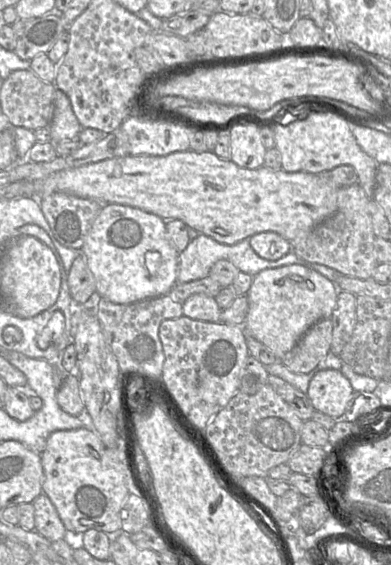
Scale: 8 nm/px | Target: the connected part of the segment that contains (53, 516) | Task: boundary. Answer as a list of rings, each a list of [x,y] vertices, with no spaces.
[[[40,494],[33,502],[35,531],[44,538],[58,541],[64,538],[66,528],[47,495]]]

